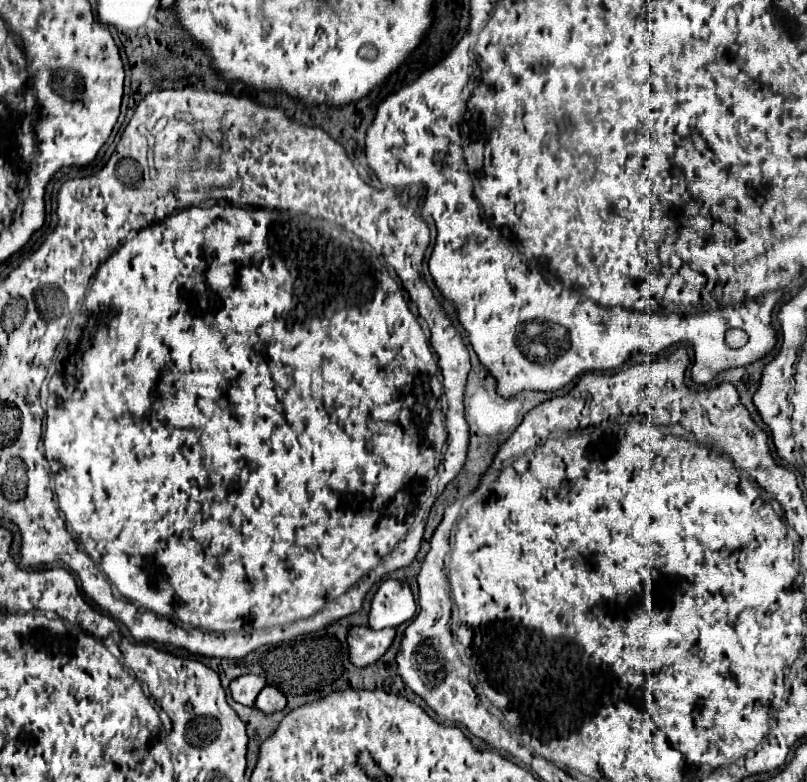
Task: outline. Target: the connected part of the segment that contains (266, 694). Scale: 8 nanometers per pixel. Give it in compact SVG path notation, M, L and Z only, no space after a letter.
M266 686L266 688L260 692L260 696L256 698L256 708L260 708L260 710L266 712L266 714L284 710L284 706L286 706L284 694L282 694L278 688L274 688L274 686Z

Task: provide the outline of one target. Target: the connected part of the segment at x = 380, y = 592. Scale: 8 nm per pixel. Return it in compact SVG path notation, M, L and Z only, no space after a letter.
M384 580L372 598L368 628L396 628L410 620L416 612L416 602L410 588L398 580Z

